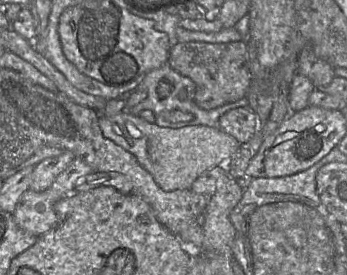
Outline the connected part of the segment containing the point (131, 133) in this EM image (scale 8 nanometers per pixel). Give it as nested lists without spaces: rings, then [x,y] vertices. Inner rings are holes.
[[[126,112],[100,115],[99,125],[103,135],[132,153],[164,191],[191,189],[201,174],[218,165],[225,165],[241,145],[218,126],[160,127]]]

